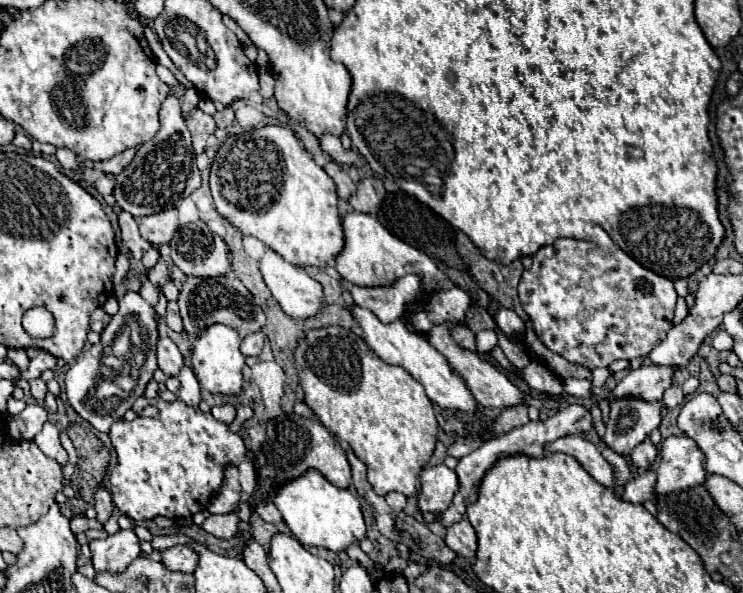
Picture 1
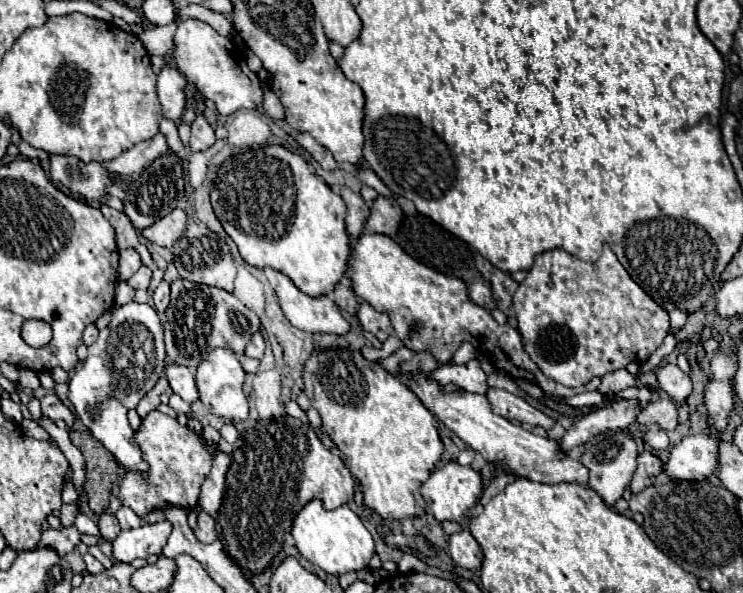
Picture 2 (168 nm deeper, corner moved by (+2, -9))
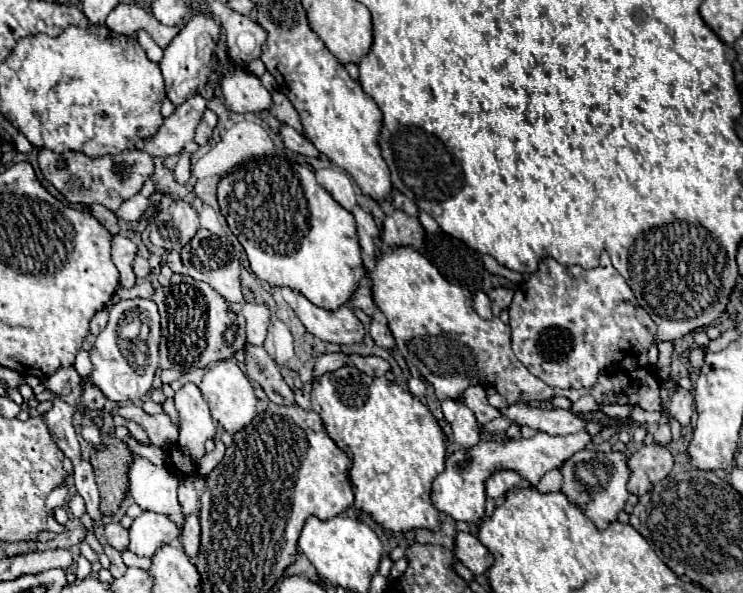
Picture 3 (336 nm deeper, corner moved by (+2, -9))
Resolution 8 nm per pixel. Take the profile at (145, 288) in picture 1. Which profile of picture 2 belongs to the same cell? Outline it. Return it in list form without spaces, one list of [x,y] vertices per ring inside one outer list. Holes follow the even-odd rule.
[[[140,266],[140,270],[136,274],[132,274],[126,284],[132,286],[134,290],[148,290],[148,284],[150,284],[150,278],[152,278],[153,272],[148,266]]]

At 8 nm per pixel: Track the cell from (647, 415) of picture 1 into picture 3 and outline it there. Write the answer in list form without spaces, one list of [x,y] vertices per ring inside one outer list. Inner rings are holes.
[[[580,450],[560,466],[560,474],[564,478],[560,492],[568,498],[570,504],[578,506],[600,530],[616,520],[618,512],[628,500],[630,492],[626,490],[626,482],[630,478],[630,470],[626,468],[626,456],[620,452],[608,452],[602,456],[602,452]]]

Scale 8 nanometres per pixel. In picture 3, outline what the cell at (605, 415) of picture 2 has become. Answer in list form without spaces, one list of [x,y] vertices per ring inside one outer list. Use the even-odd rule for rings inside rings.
[[[588,422],[586,432],[576,432],[568,436],[550,436],[546,432],[538,432],[534,438],[516,438],[516,440],[502,440],[502,442],[480,442],[468,450],[458,450],[446,460],[446,470],[434,480],[432,484],[432,504],[440,510],[450,514],[454,520],[462,520],[468,524],[478,524],[484,516],[486,504],[486,480],[498,470],[514,470],[518,472],[530,486],[536,486],[538,480],[554,470],[560,468],[574,452],[582,450],[592,436],[602,430],[602,424]]]

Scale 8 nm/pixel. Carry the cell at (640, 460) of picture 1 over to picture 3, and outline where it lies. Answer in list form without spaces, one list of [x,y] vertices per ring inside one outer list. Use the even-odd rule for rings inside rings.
[[[644,444],[638,452],[628,456],[630,480],[628,490],[636,496],[646,494],[654,484],[664,480],[674,466],[674,456],[662,444]]]

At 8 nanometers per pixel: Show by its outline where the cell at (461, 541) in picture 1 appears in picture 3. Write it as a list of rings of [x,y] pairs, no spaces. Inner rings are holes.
[[[458,532],[456,534],[456,558],[470,568],[476,576],[484,574],[490,566],[492,566],[492,554],[488,552],[488,548],[474,536],[474,534],[466,534],[466,532]]]

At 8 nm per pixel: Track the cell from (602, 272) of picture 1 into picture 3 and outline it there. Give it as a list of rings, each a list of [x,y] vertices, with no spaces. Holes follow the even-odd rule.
[[[604,252],[598,268],[584,270],[582,266],[562,266],[554,258],[542,260],[540,268],[516,290],[510,304],[510,330],[514,356],[542,382],[556,388],[592,388],[602,370],[624,356],[640,356],[654,344],[656,324],[648,312],[638,308],[634,292],[612,266]]]

